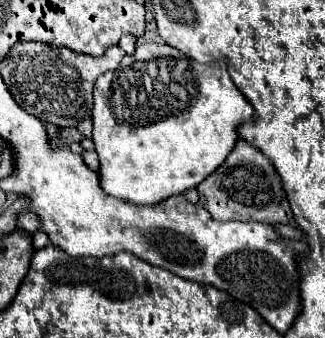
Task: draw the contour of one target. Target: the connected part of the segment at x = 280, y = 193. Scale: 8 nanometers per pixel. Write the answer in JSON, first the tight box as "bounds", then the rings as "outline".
{"bounds":[197,139,295,225],"outline":[[[245,139],[237,141],[237,147],[229,159],[209,175],[201,187],[197,187],[199,203],[211,213],[217,221],[257,221],[257,223],[289,223],[295,225],[289,201],[281,177],[277,175],[273,163]]]}

